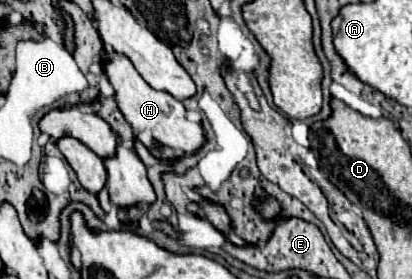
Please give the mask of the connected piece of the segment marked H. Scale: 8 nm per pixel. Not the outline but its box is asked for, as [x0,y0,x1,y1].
[102,52,204,154]

